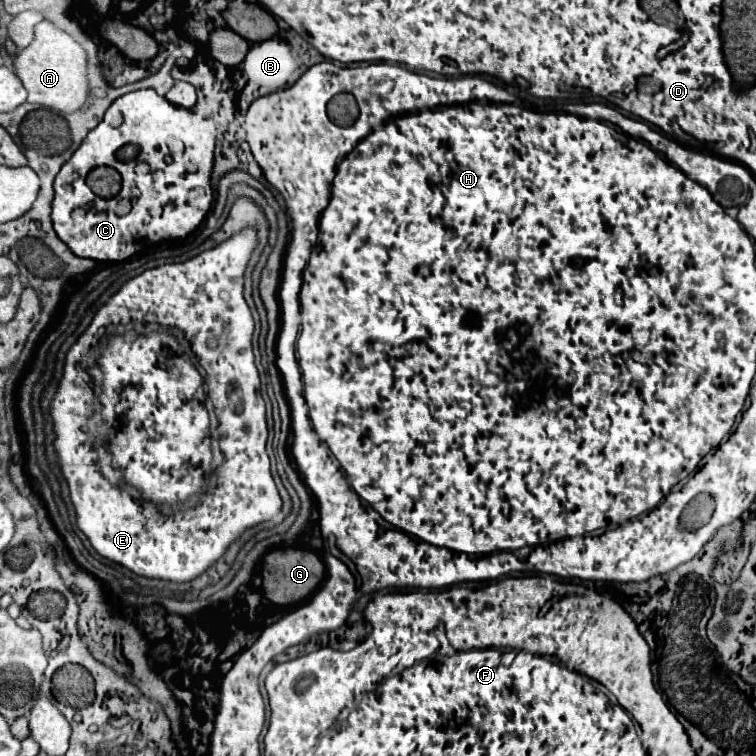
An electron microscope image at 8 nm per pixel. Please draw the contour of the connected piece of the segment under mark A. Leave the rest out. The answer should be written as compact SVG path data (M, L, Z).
M41 21L35 27L33 43L29 43L29 47L19 49L13 55L15 75L21 79L21 83L29 91L27 103L39 103L43 107L49 107L61 113L77 111L87 99L85 63L87 63L87 55L83 47L77 41L73 41L65 31L57 29L47 21Z

